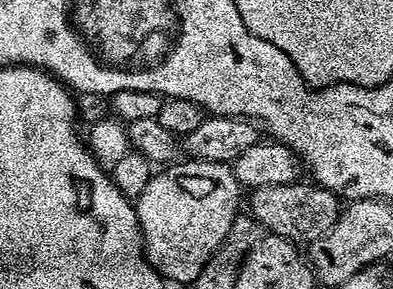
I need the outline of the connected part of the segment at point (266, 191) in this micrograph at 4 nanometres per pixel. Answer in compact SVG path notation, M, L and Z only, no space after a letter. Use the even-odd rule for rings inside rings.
M298 182L296 184L284 184L283 186L263 186L262 188L254 188L248 193L247 212L266 233L281 236L297 246L307 246L312 240L319 239L320 236L327 234L335 226L339 215L337 200L339 201L338 193L329 192L312 182L306 182L306 184Z

